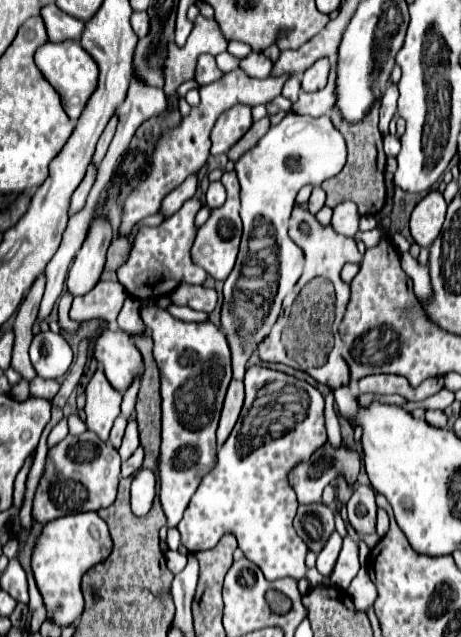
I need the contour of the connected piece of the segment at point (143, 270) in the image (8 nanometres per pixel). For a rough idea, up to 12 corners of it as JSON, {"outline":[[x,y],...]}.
{"outline":[[197,199],[141,227],[119,283],[135,299],[201,285],[191,263]]}

